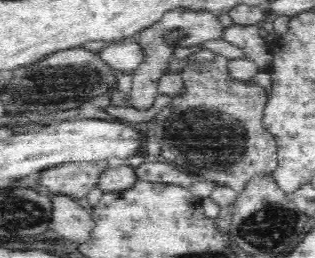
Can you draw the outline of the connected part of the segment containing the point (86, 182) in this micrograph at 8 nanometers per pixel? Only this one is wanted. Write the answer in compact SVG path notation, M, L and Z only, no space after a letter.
M107 161L69 162L41 171L40 187L72 198L84 198L99 183Z

